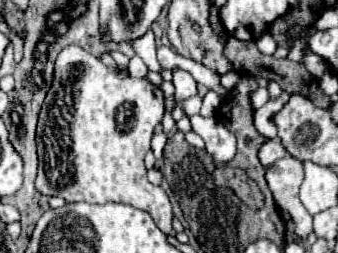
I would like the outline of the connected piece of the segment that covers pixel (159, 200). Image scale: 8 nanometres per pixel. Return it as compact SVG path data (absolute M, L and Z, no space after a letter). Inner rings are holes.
M79 45L65 47L55 63L55 83L49 89L43 109L39 113L39 125L37 125L39 173L35 179L35 189L41 195L63 197L67 203L113 201L113 203L133 205L137 209L147 211L155 219L157 227L169 235L173 231L171 201L161 187L149 183L147 167L143 163L143 157L149 151L153 129L157 123L161 123L163 113L165 113L163 91L159 87L151 85L147 79L135 79L135 77L121 79L115 73L115 69L103 65L97 57L93 57Z

